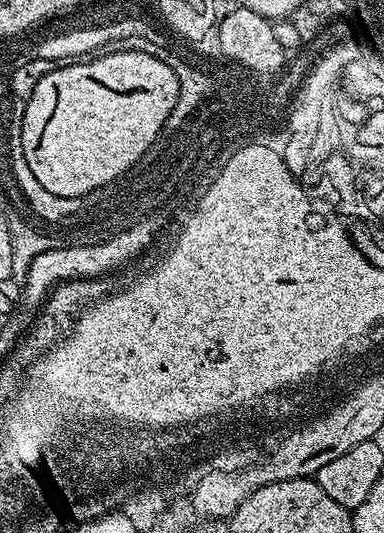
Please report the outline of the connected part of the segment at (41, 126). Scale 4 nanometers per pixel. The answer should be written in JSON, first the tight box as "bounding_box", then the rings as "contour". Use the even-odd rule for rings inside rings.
{"bounding_box":[21,50,177,197],"contour":[[[130,50],[124,54],[114,54],[112,58],[103,58],[103,64],[93,64],[92,66],[75,66],[75,70],[60,68],[57,72],[49,72],[42,75],[35,82],[32,98],[25,108],[23,123],[21,124],[21,147],[24,149],[25,161],[33,175],[37,176],[37,181],[48,192],[53,192],[56,196],[79,197],[92,193],[95,190],[103,190],[116,180],[122,179],[143,158],[146,151],[151,147],[157,137],[156,131],[142,130],[143,125],[158,127],[160,123],[169,120],[169,112],[177,104],[177,76],[168,64],[159,59],[155,59],[145,52]]]}

